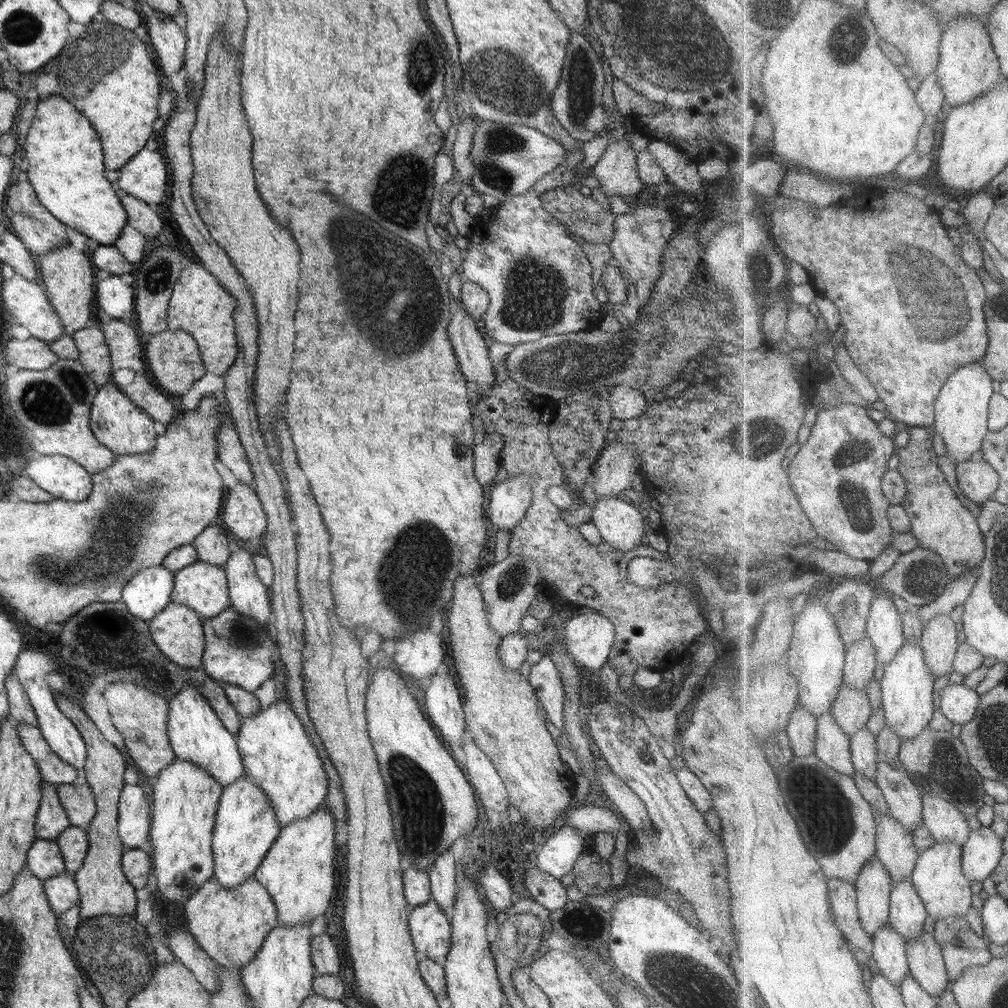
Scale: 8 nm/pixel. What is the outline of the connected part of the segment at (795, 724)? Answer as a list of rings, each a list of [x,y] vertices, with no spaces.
[[[800,706],[788,725],[788,735],[797,756],[809,756],[817,753],[819,718],[805,706]]]

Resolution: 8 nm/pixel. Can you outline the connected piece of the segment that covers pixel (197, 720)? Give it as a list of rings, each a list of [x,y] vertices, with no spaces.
[[[186,686],[169,701],[167,736],[176,759],[196,763],[208,771],[222,788],[244,775],[244,765],[237,746],[237,736],[232,734],[217,718],[217,712],[198,688]]]

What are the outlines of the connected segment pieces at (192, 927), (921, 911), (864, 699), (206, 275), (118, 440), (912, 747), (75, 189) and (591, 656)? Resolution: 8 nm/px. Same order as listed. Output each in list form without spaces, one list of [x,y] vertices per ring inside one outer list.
[[[254,875],[232,888],[222,887],[214,876],[204,881],[184,904],[184,918],[183,926],[196,937],[216,965],[236,969],[255,958],[266,935],[279,926],[276,903]]]
[[[914,878],[896,882],[892,895],[891,923],[906,937],[906,942],[912,937],[924,935],[929,916],[926,901],[914,884]]]
[[[845,684],[840,697],[833,705],[833,711],[839,724],[848,731],[852,738],[855,738],[856,734],[860,733],[860,730],[870,722],[874,706],[872,706],[872,698],[868,692],[861,692]]]
[[[160,244],[152,250],[136,272],[134,310],[137,333],[143,344],[164,330],[186,330],[198,343],[204,367],[223,376],[235,364],[238,341],[234,322],[236,299],[218,283],[204,266],[190,263],[180,250]]]
[[[113,380],[99,387],[98,392],[94,395],[90,411],[90,428],[98,442],[112,450],[116,456],[151,451],[155,447],[156,437],[158,436],[158,432],[154,429],[153,417],[134,404],[130,397],[124,394]]]
[[[932,725],[928,726],[928,729],[917,738],[903,742],[900,758],[906,763],[912,779],[920,785],[922,792],[932,791],[950,799],[967,816],[977,815],[986,806],[986,780],[980,774],[980,770],[972,764],[968,746],[963,738],[954,736],[952,731],[940,731]]]
[[[54,94],[54,96],[50,96],[50,98],[44,98],[44,100],[40,100],[38,98],[38,104],[36,108],[36,115],[32,120],[31,127],[28,129],[28,134],[26,136],[26,161],[25,161],[25,169],[28,175],[28,181],[32,183],[32,187],[34,187],[34,192],[39,202],[52,214],[56,216],[60,222],[64,225],[78,231],[84,236],[88,238],[92,238],[92,240],[96,240],[99,242],[99,246],[94,249],[94,253],[92,254],[92,263],[94,267],[108,271],[111,275],[122,276],[122,274],[128,274],[128,272],[132,272],[132,264],[126,261],[126,258],[120,254],[120,251],[113,245],[118,238],[120,238],[120,234],[122,230],[127,226],[127,213],[125,209],[122,207],[121,200],[116,195],[116,187],[113,185],[113,182],[110,182],[106,176],[104,176],[104,170],[106,170],[106,165],[104,165],[104,156],[101,145],[101,140],[98,134],[94,132],[94,126],[88,118],[84,118],[76,108],[72,108],[72,104],[68,104],[66,100],[64,100],[63,96],[60,94]]]
[[[596,611],[572,616],[562,636],[564,647],[573,660],[588,670],[600,670],[608,662],[614,641],[614,624]]]

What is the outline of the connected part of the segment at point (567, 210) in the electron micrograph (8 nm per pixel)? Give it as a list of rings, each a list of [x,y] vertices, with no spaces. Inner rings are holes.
[[[560,186],[548,190],[548,193],[541,196],[543,208],[553,218],[556,218],[572,236],[577,240],[588,243],[605,243],[608,245],[615,232],[615,215],[608,210],[604,210],[600,204],[588,196],[584,196],[579,191],[578,186]]]

